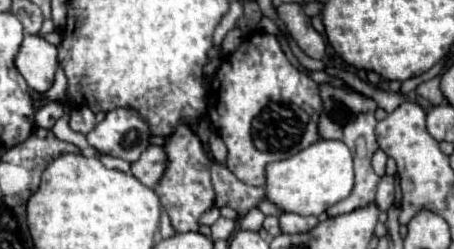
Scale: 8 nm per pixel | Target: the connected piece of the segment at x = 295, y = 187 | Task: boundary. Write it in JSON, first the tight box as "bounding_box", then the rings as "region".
{"bounding_box":[266,141,354,215],"region":[[[316,141],[304,151],[266,165],[266,199],[282,211],[320,215],[330,205],[346,199],[354,187],[352,153],[340,141]]]}

